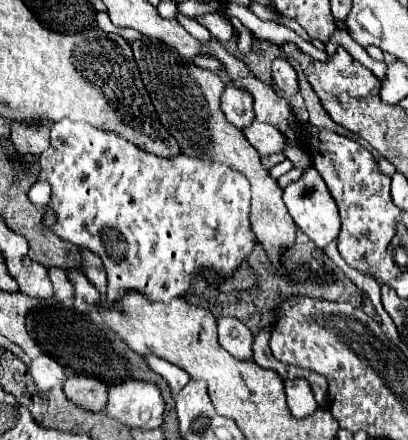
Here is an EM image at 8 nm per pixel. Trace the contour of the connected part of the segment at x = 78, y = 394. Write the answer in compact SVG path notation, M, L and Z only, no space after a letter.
M72 376L64 384L64 394L80 408L88 412L100 412L106 408L108 388L106 384L98 382L96 378L86 376Z

